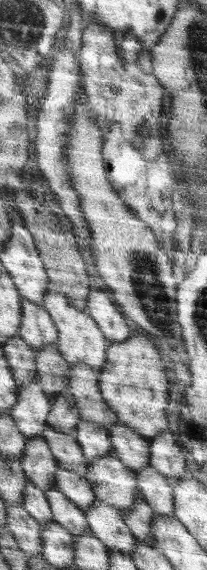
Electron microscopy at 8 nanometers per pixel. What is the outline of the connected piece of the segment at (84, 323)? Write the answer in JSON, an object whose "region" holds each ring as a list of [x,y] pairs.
{"region":[[[55,287],[44,301],[44,306],[52,313],[60,331],[58,348],[63,355],[73,364],[85,363],[100,369],[105,367],[109,341],[102,329],[99,329],[99,322],[91,317],[87,310],[76,306],[65,293],[58,291]]]}

